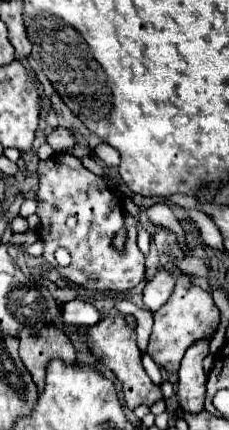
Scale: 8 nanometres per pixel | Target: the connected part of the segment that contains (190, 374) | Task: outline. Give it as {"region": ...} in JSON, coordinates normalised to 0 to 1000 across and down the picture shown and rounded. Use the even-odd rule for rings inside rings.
{"region":[[[878,788],[869,798],[834,802],[790,840],[782,858],[782,942],[817,960],[869,960],[886,951],[895,928],[895,867],[886,867],[886,835],[913,826],[913,788]]]}

